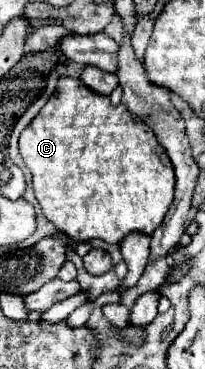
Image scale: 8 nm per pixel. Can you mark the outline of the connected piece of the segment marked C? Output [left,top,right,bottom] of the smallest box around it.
[19,76,175,244]

